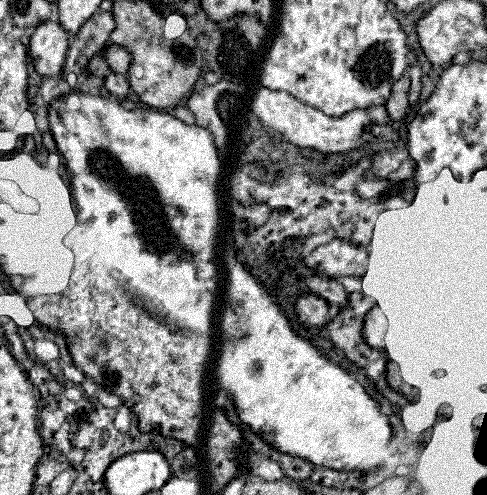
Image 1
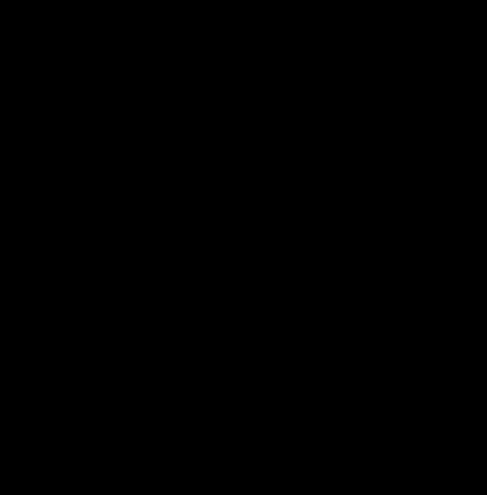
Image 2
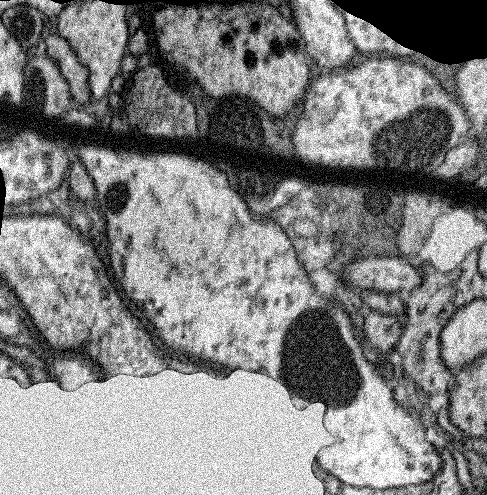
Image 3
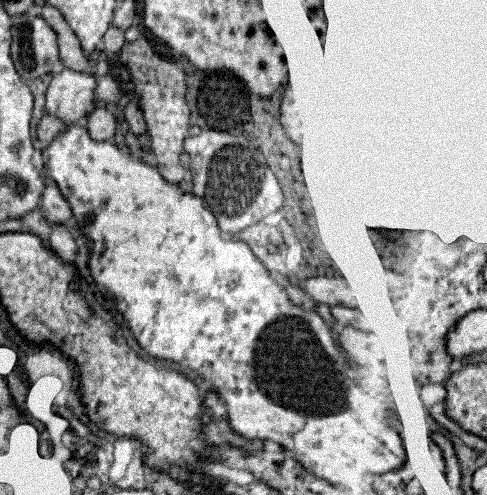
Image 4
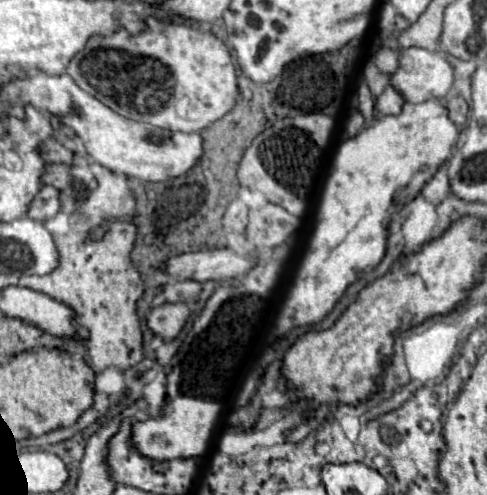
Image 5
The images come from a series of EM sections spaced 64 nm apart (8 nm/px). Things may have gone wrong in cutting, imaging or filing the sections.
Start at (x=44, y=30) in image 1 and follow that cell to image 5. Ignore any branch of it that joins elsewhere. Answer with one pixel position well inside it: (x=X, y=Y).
(x=424, y=76)

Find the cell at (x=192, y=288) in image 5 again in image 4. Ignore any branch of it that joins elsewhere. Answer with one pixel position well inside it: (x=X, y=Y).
(x=351, y=317)

